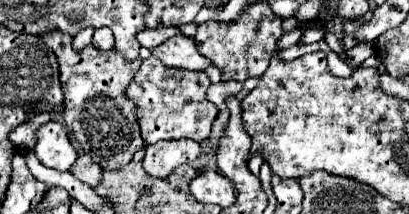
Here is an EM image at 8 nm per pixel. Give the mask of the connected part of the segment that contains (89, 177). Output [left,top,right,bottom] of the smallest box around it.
[73,155,101,187]

